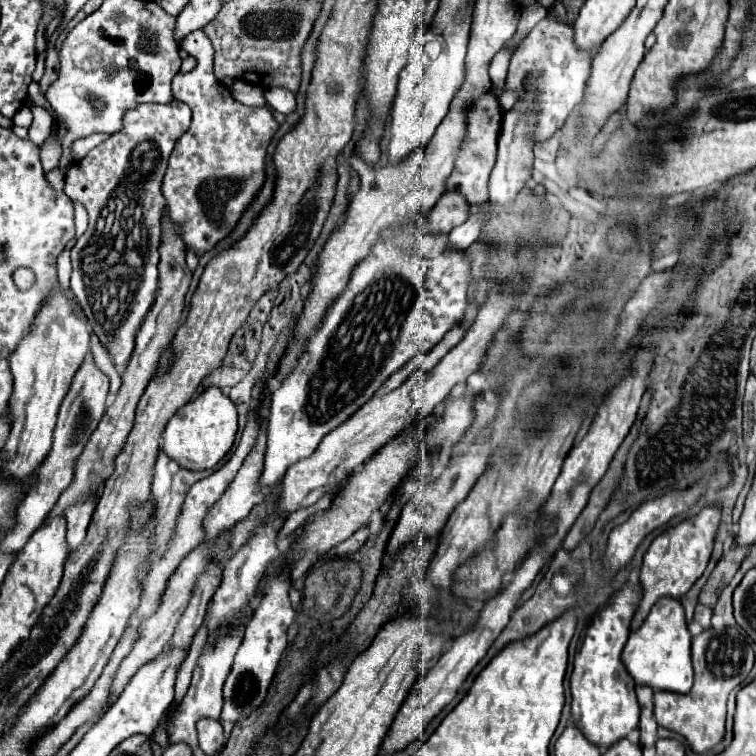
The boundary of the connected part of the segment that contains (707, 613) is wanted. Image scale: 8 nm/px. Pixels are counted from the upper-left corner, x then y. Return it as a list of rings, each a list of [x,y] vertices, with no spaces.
[[[698,605],[696,607],[694,621],[698,621],[702,625],[702,629],[708,629],[710,627],[710,617],[712,617],[712,609],[710,607],[704,607],[704,605]]]

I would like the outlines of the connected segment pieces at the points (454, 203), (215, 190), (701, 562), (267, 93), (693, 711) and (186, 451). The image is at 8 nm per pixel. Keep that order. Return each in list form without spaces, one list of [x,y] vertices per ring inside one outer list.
[[[444,193],[428,215],[426,231],[432,235],[448,235],[468,219],[468,207],[470,205],[460,193]]]
[[[202,31],[190,33],[182,47],[190,55],[194,55],[198,63],[190,73],[184,73],[184,75],[178,73],[172,79],[172,93],[174,93],[174,99],[186,103],[192,109],[192,125],[174,145],[174,151],[170,155],[170,165],[164,175],[162,193],[168,203],[170,219],[180,227],[186,247],[196,251],[196,255],[202,255],[234,229],[244,207],[252,201],[252,197],[262,187],[264,155],[266,155],[266,147],[268,147],[274,131],[278,129],[278,123],[266,107],[246,107],[230,95],[228,87],[218,83],[218,79],[212,71],[214,49],[212,49],[210,39]]]
[[[706,507],[696,517],[686,519],[686,521],[678,523],[676,527],[666,529],[662,535],[658,535],[652,541],[648,553],[644,555],[644,563],[642,563],[642,571],[640,571],[642,599],[632,617],[630,631],[636,631],[642,625],[650,607],[658,599],[662,599],[662,597],[682,599],[690,591],[690,587],[700,579],[700,575],[704,573],[706,563],[710,559],[710,553],[712,553],[712,543],[714,543],[718,523],[720,523],[718,507]]]
[[[270,87],[270,89],[264,89],[264,97],[268,101],[268,105],[272,105],[276,111],[288,115],[294,111],[296,107],[296,99],[294,99],[294,93],[284,89],[284,87]]]
[[[728,627],[728,633],[708,629],[692,639],[692,663],[696,677],[690,693],[678,695],[670,691],[656,691],[654,717],[658,725],[682,735],[694,753],[706,753],[726,735],[726,701],[730,691],[736,689],[750,673],[754,665],[754,651],[738,627]]]
[[[210,387],[178,409],[168,421],[162,437],[162,451],[188,471],[212,469],[232,447],[238,429],[236,405],[218,389]]]

